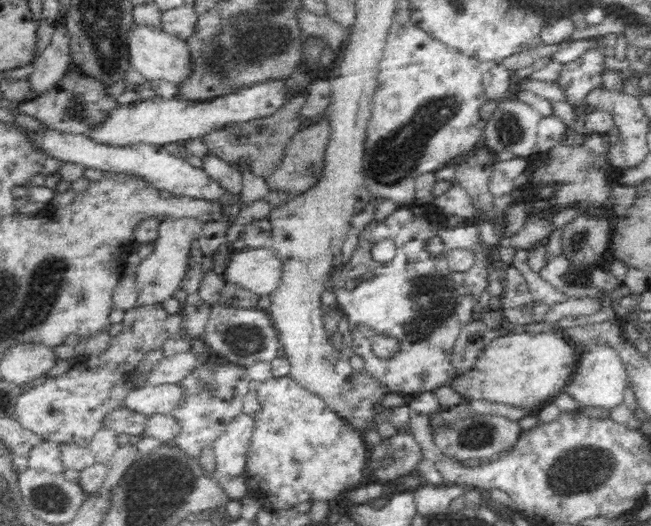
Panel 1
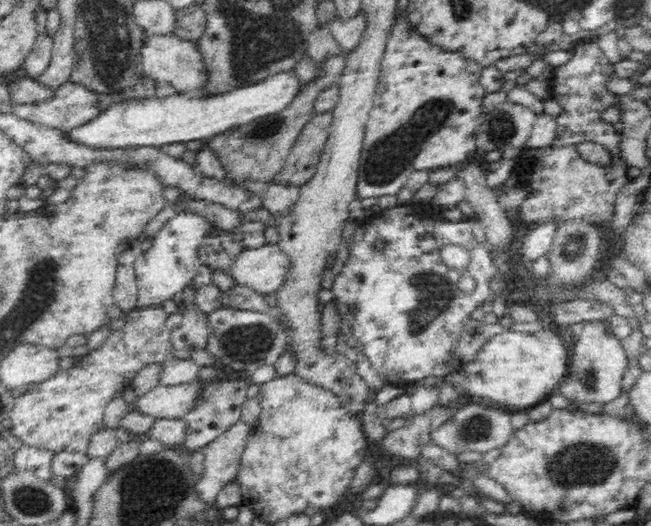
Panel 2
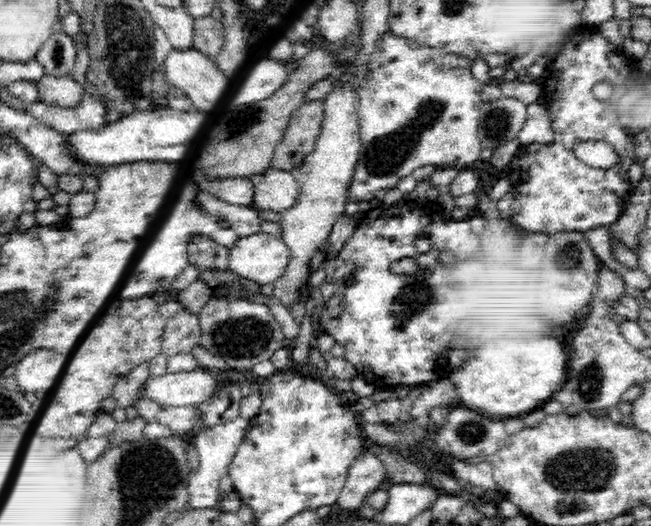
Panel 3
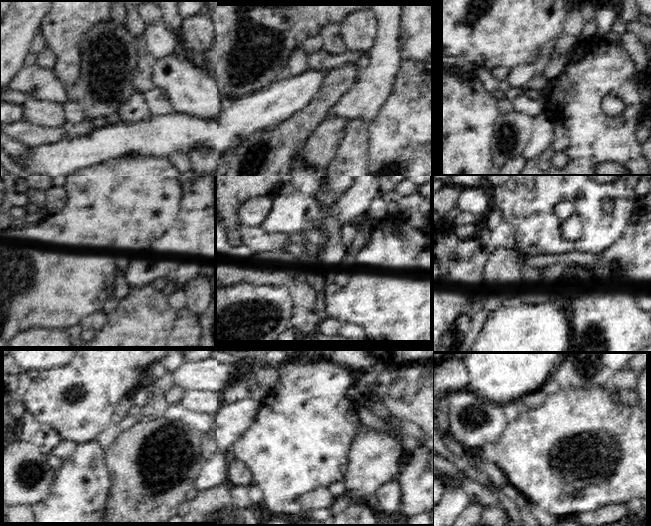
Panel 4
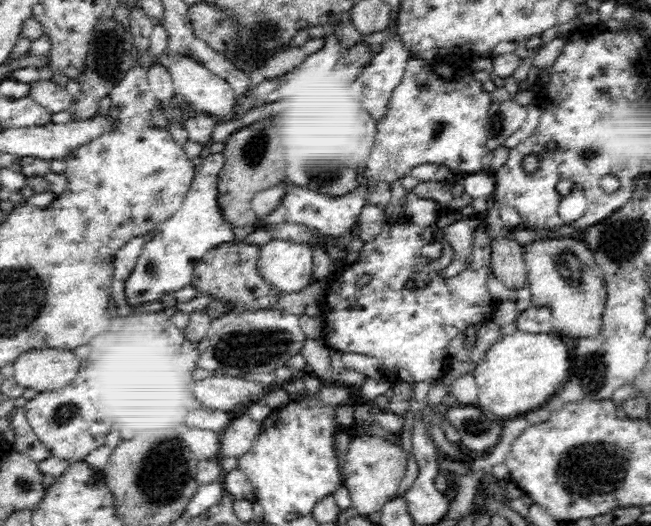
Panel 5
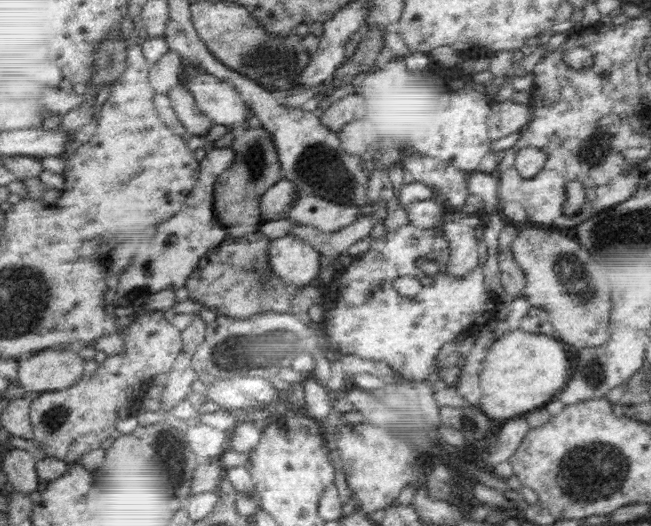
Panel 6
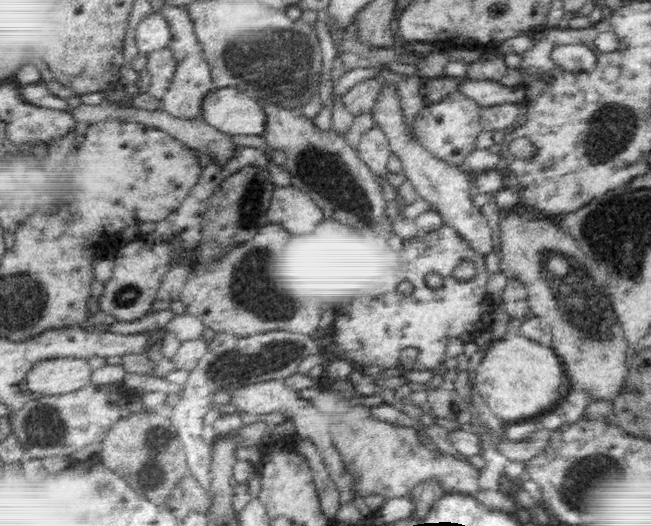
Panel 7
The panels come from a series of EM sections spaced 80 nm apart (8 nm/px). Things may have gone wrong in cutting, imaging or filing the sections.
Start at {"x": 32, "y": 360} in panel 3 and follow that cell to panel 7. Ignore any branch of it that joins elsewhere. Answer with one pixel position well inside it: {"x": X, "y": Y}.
{"x": 53, "y": 376}

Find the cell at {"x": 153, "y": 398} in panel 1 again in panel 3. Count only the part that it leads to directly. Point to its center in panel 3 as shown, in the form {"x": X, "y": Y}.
{"x": 183, "y": 390}

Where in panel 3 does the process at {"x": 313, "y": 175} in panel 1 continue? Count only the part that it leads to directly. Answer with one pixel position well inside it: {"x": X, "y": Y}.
{"x": 300, "y": 138}

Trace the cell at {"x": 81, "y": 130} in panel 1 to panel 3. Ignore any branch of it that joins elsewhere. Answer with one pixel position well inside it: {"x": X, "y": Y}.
{"x": 89, "y": 115}

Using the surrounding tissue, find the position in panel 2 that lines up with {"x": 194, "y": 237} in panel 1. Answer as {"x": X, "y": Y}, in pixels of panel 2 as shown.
{"x": 192, "y": 238}

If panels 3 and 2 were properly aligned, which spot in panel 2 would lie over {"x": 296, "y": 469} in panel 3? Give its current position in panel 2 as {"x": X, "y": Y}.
{"x": 300, "y": 470}

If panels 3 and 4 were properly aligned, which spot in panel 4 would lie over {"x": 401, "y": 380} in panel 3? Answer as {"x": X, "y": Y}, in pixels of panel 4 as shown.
{"x": 413, "y": 359}

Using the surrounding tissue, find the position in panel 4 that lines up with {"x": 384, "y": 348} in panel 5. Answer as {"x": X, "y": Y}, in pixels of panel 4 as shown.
{"x": 380, "y": 317}

